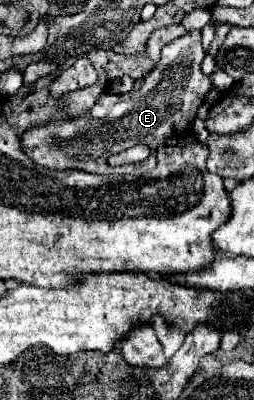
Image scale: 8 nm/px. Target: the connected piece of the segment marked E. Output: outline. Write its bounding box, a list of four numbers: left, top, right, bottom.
[21,30,211,174]

